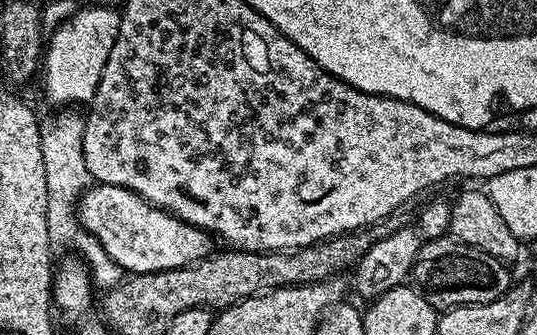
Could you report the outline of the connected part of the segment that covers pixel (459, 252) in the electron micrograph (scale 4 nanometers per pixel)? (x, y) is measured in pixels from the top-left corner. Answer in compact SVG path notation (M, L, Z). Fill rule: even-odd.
M446 236L426 241L422 245L416 260L413 261L411 278L425 299L438 311L444 312L452 306L487 304L503 297L511 289L509 270L510 267L495 260L495 256L479 248L471 248L452 236Z

